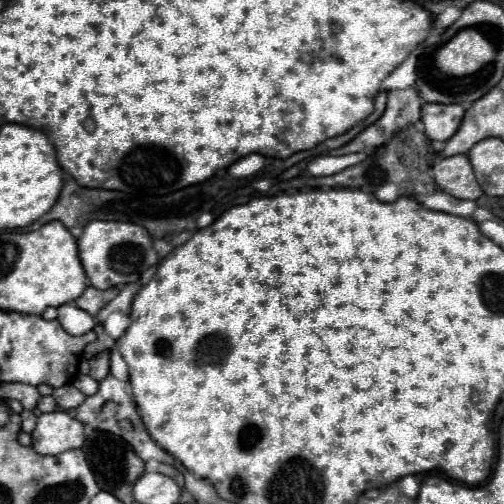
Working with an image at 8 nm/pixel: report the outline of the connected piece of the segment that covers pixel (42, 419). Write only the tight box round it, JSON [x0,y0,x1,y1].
[32,411,84,455]

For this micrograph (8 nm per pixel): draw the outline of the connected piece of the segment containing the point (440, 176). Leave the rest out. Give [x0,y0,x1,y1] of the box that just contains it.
[432,155,482,201]

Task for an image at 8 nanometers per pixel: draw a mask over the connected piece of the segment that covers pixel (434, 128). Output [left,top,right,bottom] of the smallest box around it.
[422,103,464,143]

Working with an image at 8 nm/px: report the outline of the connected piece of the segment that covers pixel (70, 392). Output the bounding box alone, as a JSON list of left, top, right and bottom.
[53,384,86,410]

